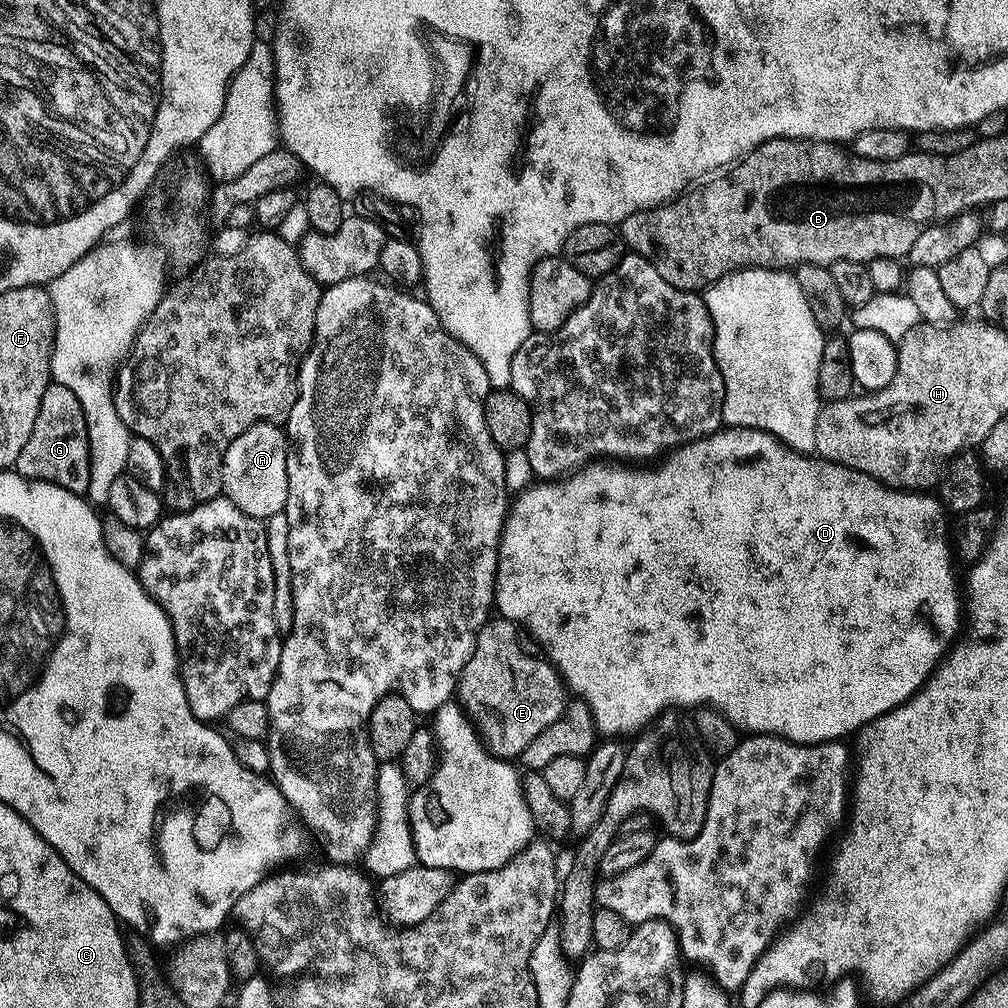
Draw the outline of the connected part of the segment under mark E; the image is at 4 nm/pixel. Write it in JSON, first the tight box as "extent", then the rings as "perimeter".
{"extent":[458,618,570,762],"perimeter":[[[503,618],[489,619],[476,636],[476,645],[462,670],[458,685],[459,703],[468,713],[468,719],[476,725],[485,748],[493,756],[509,762],[519,758],[522,750],[526,750],[526,746],[530,746],[530,742],[534,742],[534,738],[538,738],[542,730],[558,722],[570,699],[570,693],[564,681],[561,680],[555,664],[543,655],[531,656],[520,641],[519,631],[521,632],[521,629],[513,621]]]}

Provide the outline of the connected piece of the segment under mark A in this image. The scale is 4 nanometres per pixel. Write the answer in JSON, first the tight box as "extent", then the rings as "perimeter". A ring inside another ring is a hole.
{"extent":[221,422,289,522],"perimeter":[[[261,422],[250,426],[230,442],[222,458],[221,493],[231,504],[238,506],[242,514],[267,522],[286,506],[289,451],[287,431],[279,423]]]}

